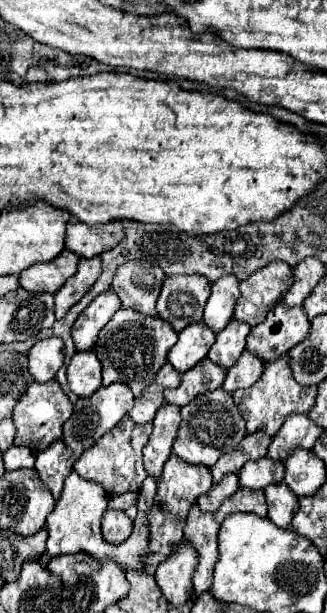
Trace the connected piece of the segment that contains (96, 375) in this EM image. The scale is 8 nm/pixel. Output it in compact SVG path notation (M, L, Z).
M78 351L68 365L68 385L78 397L90 397L102 385L102 367L94 351Z

